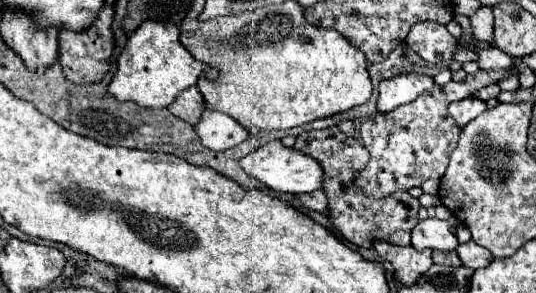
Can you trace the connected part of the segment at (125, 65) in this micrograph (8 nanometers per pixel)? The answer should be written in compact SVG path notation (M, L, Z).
M147 20L129 36L125 50L117 58L117 72L109 84L109 94L117 100L133 100L147 108L165 108L185 88L197 84L205 70L205 62L195 60L191 52L181 46L175 24Z

